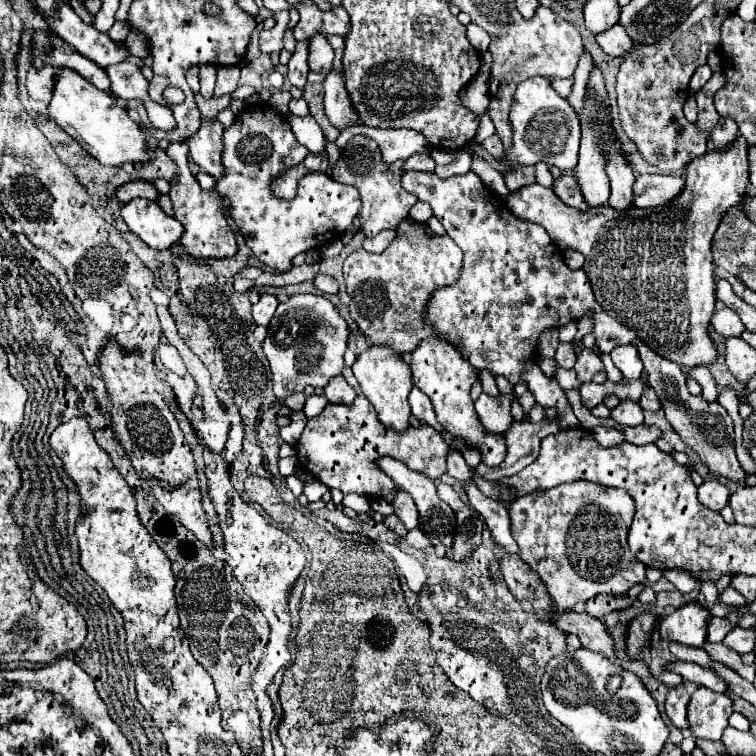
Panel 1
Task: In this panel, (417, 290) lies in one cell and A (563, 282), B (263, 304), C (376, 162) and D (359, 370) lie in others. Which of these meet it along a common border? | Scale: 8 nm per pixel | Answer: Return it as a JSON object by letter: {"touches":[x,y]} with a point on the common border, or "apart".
{"A":{"touches":[444,286]},"B":"apart","C":{"touches":[400,222]},"D":{"touches":[388,346]}}

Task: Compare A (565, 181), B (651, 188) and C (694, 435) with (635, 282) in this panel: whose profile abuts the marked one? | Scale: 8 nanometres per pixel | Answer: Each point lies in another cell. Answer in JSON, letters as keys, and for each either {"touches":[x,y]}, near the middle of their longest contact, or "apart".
{"A":{"touches":[567,204]},"B":{"touches":[666,203]},"C":{"touches":[660,355]}}

